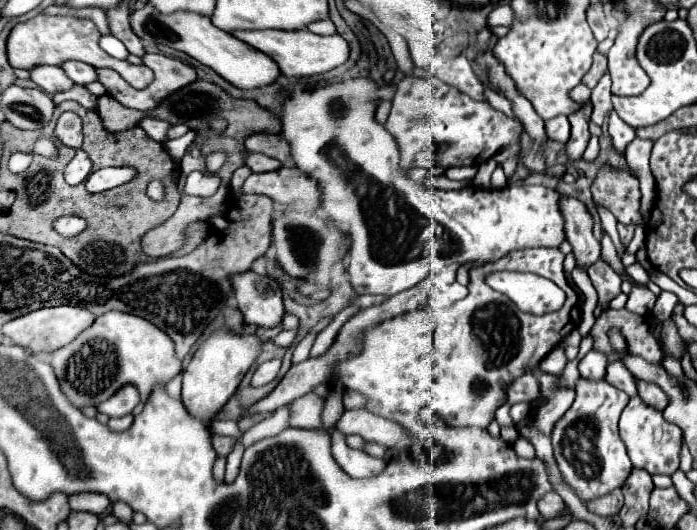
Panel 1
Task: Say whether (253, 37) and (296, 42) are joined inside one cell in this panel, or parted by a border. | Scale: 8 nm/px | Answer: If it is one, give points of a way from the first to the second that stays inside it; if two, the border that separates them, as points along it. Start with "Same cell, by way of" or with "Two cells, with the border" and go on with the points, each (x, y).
Same cell, by way of (274, 45)

